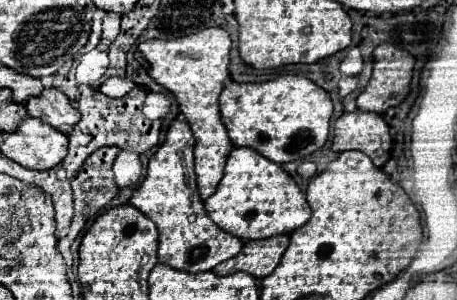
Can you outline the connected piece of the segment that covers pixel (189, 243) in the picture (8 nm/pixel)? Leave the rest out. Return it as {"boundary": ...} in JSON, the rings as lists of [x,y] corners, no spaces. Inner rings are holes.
{"boundary":[[[178,117],[168,133],[166,141],[160,145],[160,149],[154,153],[148,165],[146,179],[140,183],[140,187],[134,191],[130,203],[138,207],[144,215],[148,215],[158,225],[158,259],[164,265],[170,265],[180,271],[188,273],[200,273],[210,271],[218,263],[236,257],[244,245],[240,237],[234,237],[232,233],[226,233],[218,229],[198,195],[196,187],[196,173],[194,173],[194,135],[190,125],[184,117]]]}

